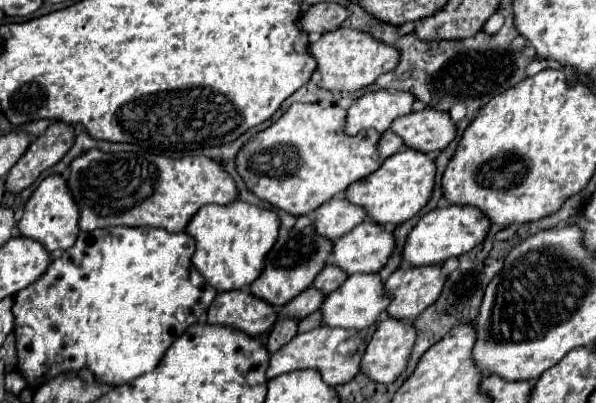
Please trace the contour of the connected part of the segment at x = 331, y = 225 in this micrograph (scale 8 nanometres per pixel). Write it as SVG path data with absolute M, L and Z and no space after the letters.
M334 197L332 201L316 209L316 221L312 225L316 227L318 235L324 235L334 241L344 233L350 233L366 217L368 213L360 205L354 205L344 197Z

